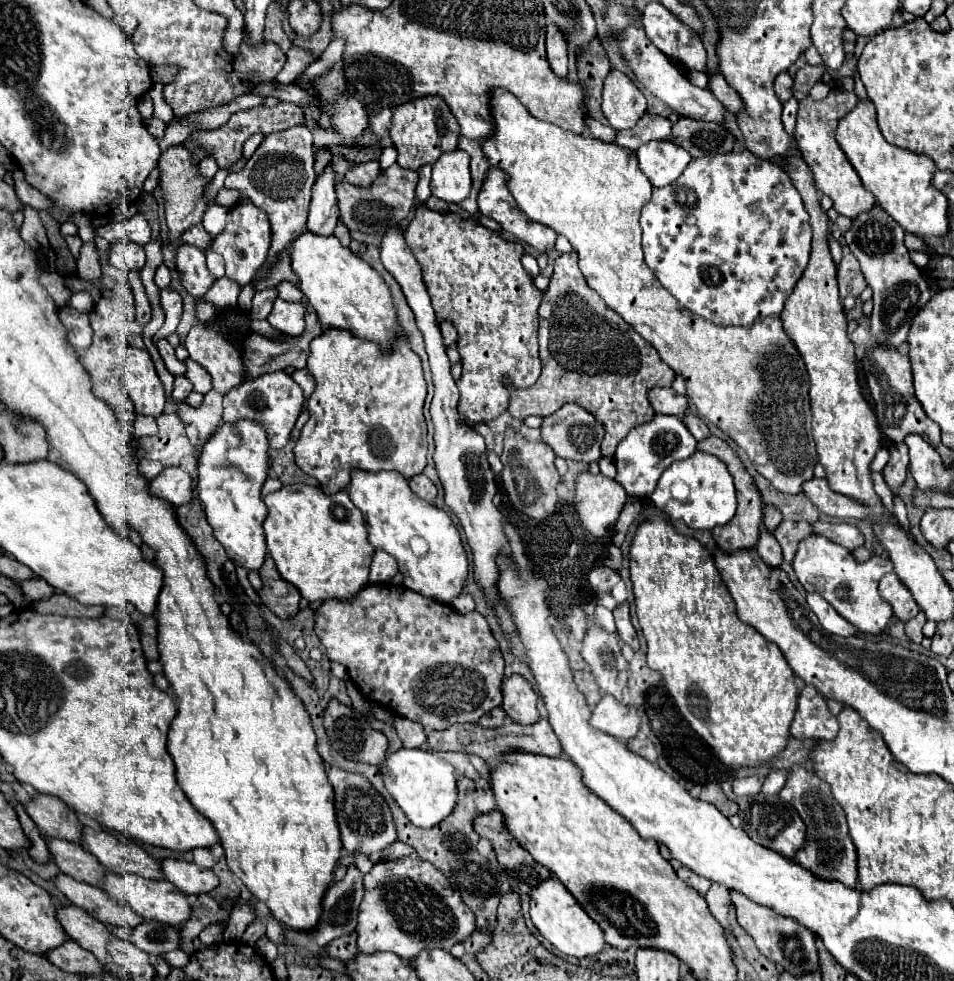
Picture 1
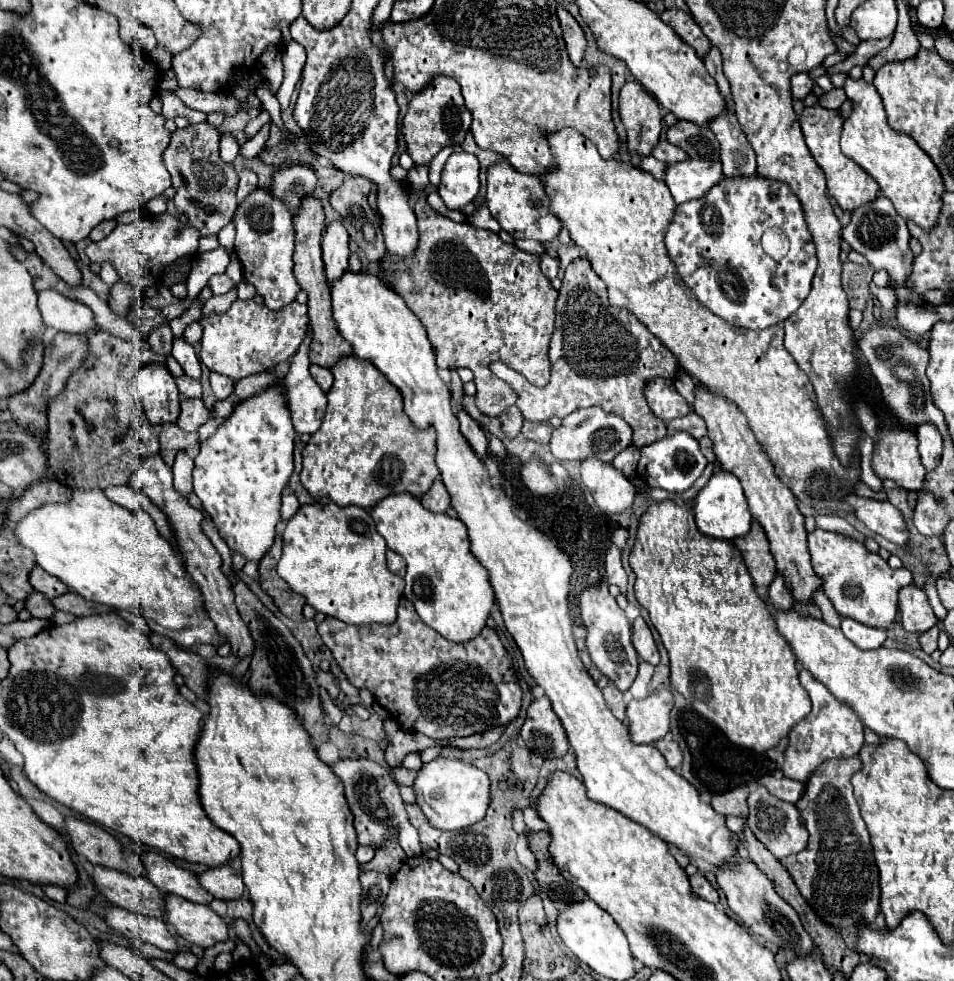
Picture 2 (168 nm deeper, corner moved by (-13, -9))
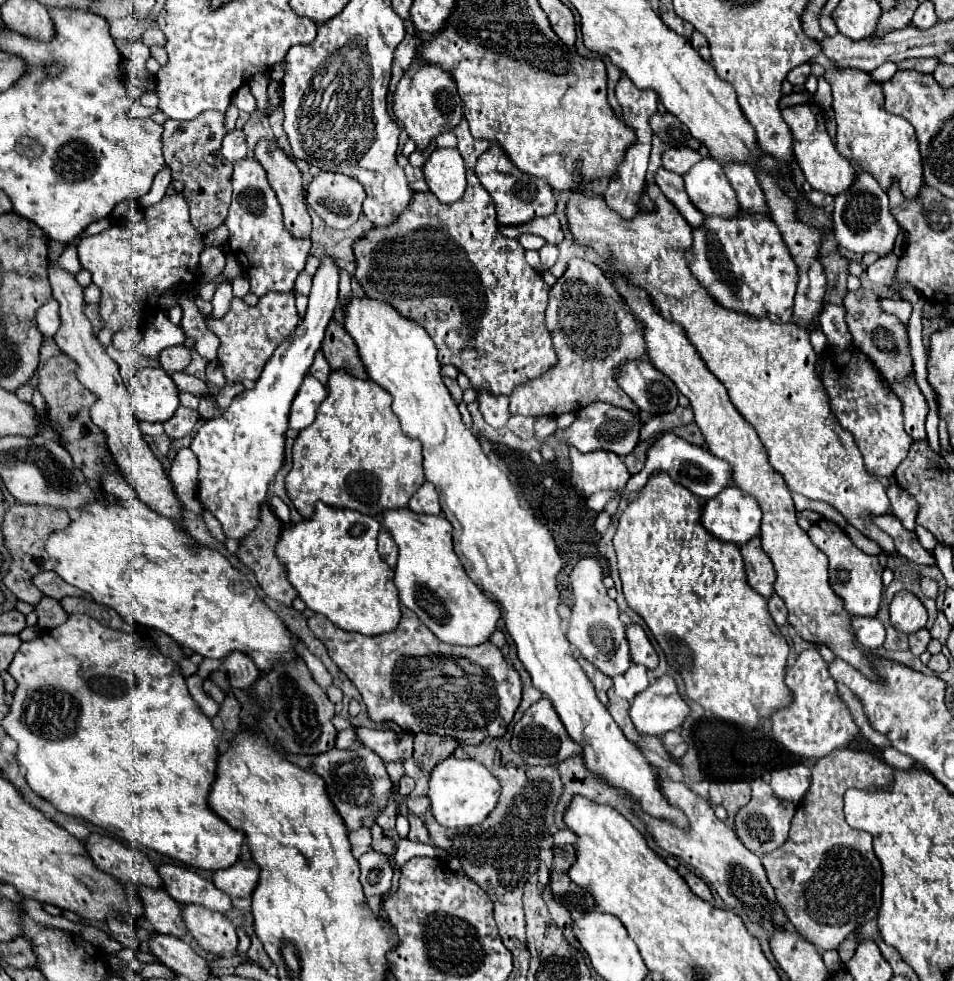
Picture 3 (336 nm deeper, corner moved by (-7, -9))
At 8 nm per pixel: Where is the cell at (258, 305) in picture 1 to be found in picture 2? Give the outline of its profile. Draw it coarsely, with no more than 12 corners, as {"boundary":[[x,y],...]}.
{"boundary":[[267,187],[233,215],[243,277],[273,311],[301,289],[293,215]]}

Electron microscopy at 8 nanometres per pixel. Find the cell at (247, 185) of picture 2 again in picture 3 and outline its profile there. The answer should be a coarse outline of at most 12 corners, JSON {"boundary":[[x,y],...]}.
{"boundary":[[243,131],[227,133],[223,157],[231,163],[247,157]]}

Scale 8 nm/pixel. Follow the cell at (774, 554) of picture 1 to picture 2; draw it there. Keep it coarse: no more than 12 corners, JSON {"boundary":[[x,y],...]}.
{"boundary":[[781,575],[775,577],[767,595],[779,611],[793,607],[791,591]]}

